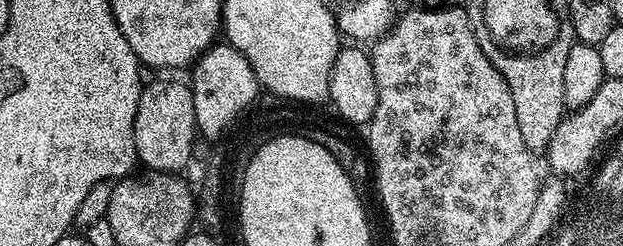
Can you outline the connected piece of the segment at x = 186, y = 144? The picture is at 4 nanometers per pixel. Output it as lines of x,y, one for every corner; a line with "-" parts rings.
153,81
142,88
139,107
135,111
133,138
137,160
142,166
146,165
146,170
171,174
184,170
194,156
193,140
198,140
198,137
195,99
188,84

